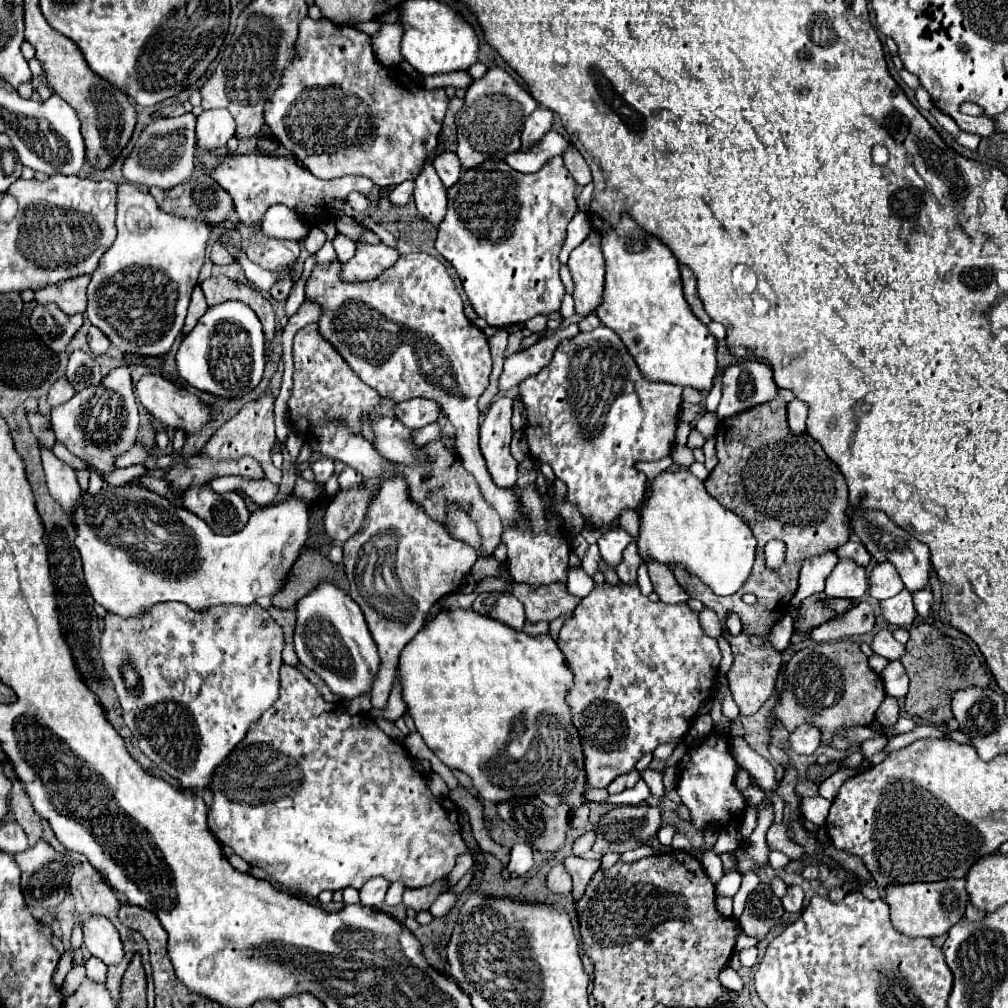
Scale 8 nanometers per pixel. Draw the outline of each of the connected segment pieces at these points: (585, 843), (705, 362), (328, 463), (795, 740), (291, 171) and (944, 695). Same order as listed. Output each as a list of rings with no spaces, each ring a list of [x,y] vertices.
[[[590,830],[590,832],[586,832],[584,836],[580,836],[578,840],[576,840],[576,844],[574,844],[574,856],[582,856],[584,852],[588,852],[590,848],[592,848],[592,842],[596,840],[596,832],[594,830]]]
[[[622,216],[620,224],[602,234],[602,252],[606,260],[606,286],[604,300],[596,308],[598,318],[604,326],[614,330],[628,352],[636,360],[642,376],[654,382],[692,386],[700,392],[708,392],[712,388],[712,380],[716,374],[716,338],[708,332],[706,324],[702,324],[690,310],[688,302],[682,294],[678,260],[670,254],[670,250],[654,236],[644,232],[634,220]]]
[[[320,458],[320,460],[316,460],[312,464],[312,470],[314,470],[316,482],[318,484],[324,484],[334,474],[334,462],[330,458]]]
[[[802,724],[798,726],[794,732],[790,732],[788,738],[788,748],[796,754],[812,754],[820,744],[820,730],[810,726],[810,724]]]
[[[242,154],[226,158],[210,174],[234,200],[236,214],[242,224],[256,232],[258,222],[264,212],[274,204],[284,204],[292,208],[308,224],[324,224],[332,218],[328,210],[328,200],[346,200],[350,192],[360,192],[368,196],[374,190],[374,182],[360,176],[344,176],[340,180],[320,180],[308,168],[302,168],[292,156],[270,156],[270,154]]]
[[[916,624],[910,628],[910,640],[906,642],[906,654],[900,658],[908,676],[910,690],[906,694],[904,710],[910,716],[918,716],[932,724],[946,724],[954,718],[952,714],[952,694],[962,688],[988,688],[990,676],[982,668],[978,656],[968,642],[944,636],[932,624]]]

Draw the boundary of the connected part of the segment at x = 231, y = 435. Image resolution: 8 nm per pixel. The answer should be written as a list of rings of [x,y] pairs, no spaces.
[[[268,394],[266,398],[252,400],[252,402],[244,404],[244,408],[234,418],[230,418],[224,426],[220,426],[214,432],[214,436],[204,444],[204,448],[196,456],[204,458],[204,460],[240,460],[244,456],[252,456],[252,458],[262,462],[268,480],[274,482],[274,484],[280,484],[282,472],[276,470],[272,466],[272,460],[270,460],[270,448],[272,448],[274,442],[276,442],[276,434],[274,434],[274,396]]]

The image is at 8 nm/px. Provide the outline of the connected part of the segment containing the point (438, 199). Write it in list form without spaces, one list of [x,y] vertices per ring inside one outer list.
[[[426,162],[420,176],[414,182],[416,182],[414,200],[416,200],[418,212],[432,226],[438,226],[442,222],[442,216],[446,214],[446,188],[438,178],[434,166]]]

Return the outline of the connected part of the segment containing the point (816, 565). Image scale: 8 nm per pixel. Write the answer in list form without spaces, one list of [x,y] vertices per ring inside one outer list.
[[[830,550],[828,554],[824,552],[824,556],[814,556],[814,558],[806,560],[800,570],[800,586],[794,594],[794,598],[790,600],[790,604],[796,606],[804,598],[824,592],[824,580],[834,570],[836,562],[838,562],[838,550]]]

